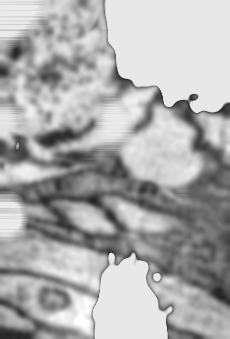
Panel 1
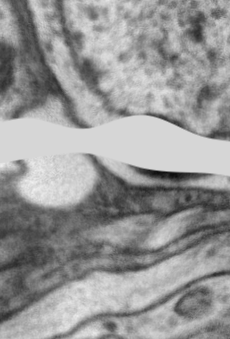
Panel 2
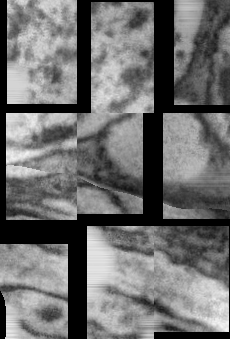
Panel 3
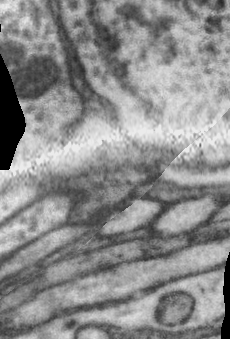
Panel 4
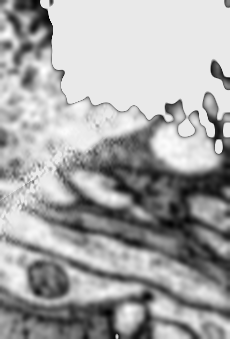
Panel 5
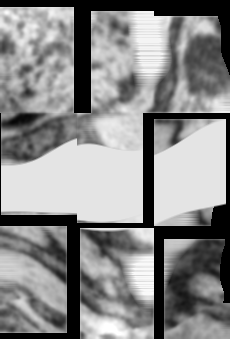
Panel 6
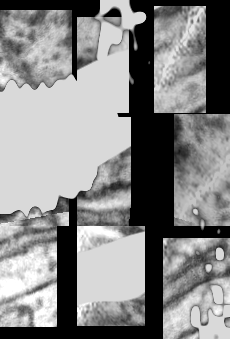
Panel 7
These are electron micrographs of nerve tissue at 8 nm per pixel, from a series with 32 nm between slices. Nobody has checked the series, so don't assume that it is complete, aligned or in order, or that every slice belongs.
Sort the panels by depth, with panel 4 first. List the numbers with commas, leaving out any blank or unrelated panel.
4, 5, 7, 6, 2, 1, 3

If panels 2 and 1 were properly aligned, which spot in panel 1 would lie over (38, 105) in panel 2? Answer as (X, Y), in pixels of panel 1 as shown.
(175, 119)

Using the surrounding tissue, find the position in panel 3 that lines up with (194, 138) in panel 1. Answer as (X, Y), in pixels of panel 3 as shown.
(197, 133)

